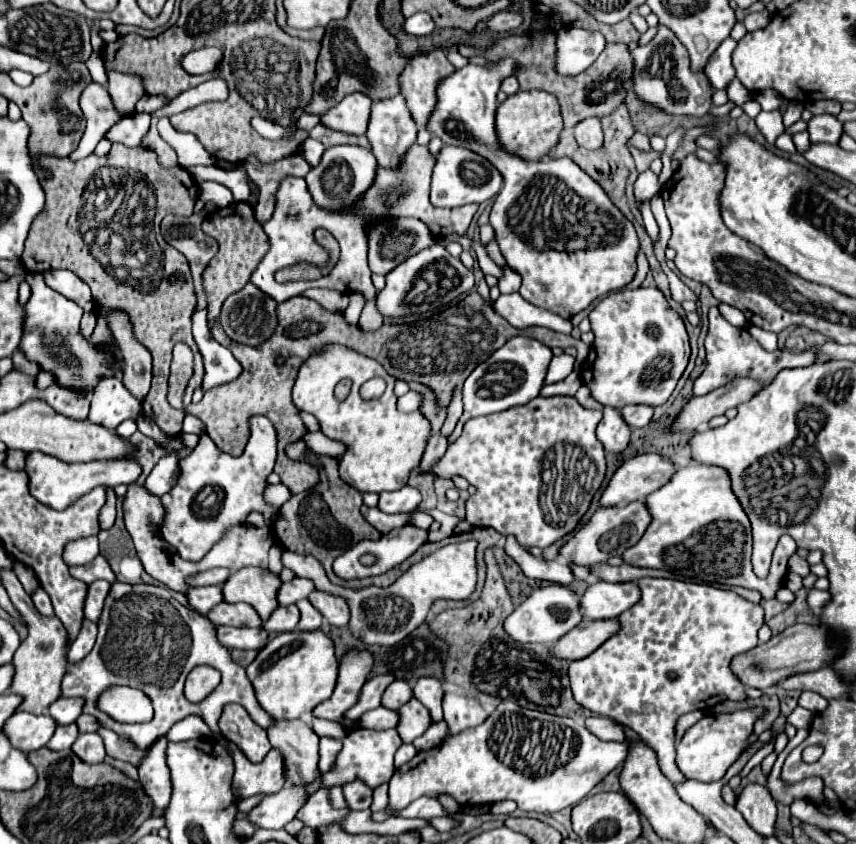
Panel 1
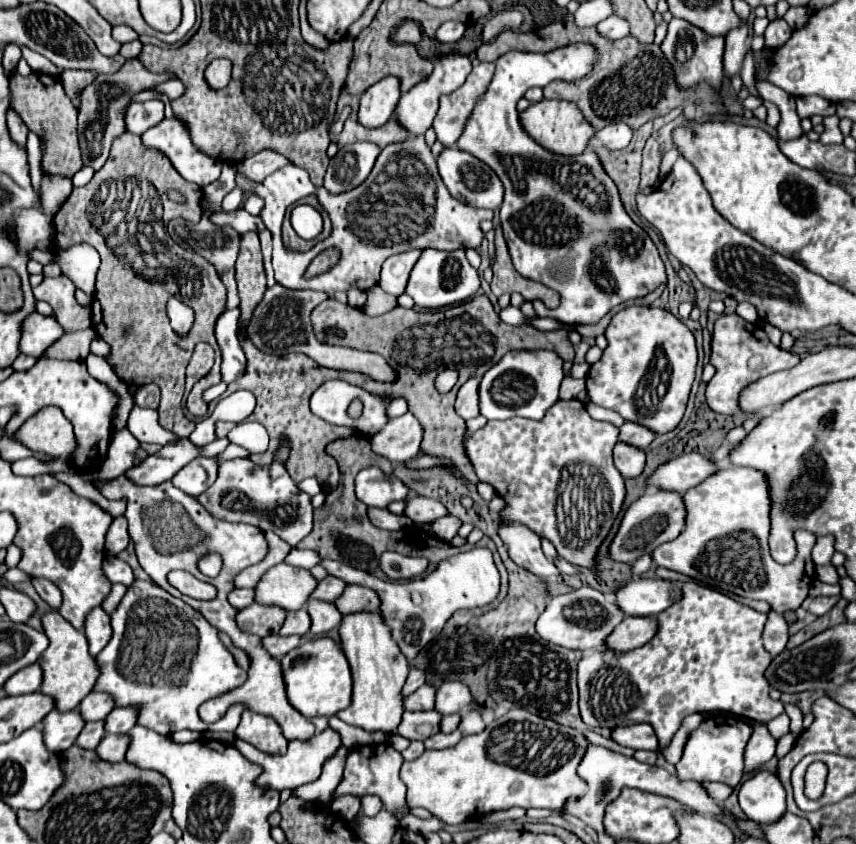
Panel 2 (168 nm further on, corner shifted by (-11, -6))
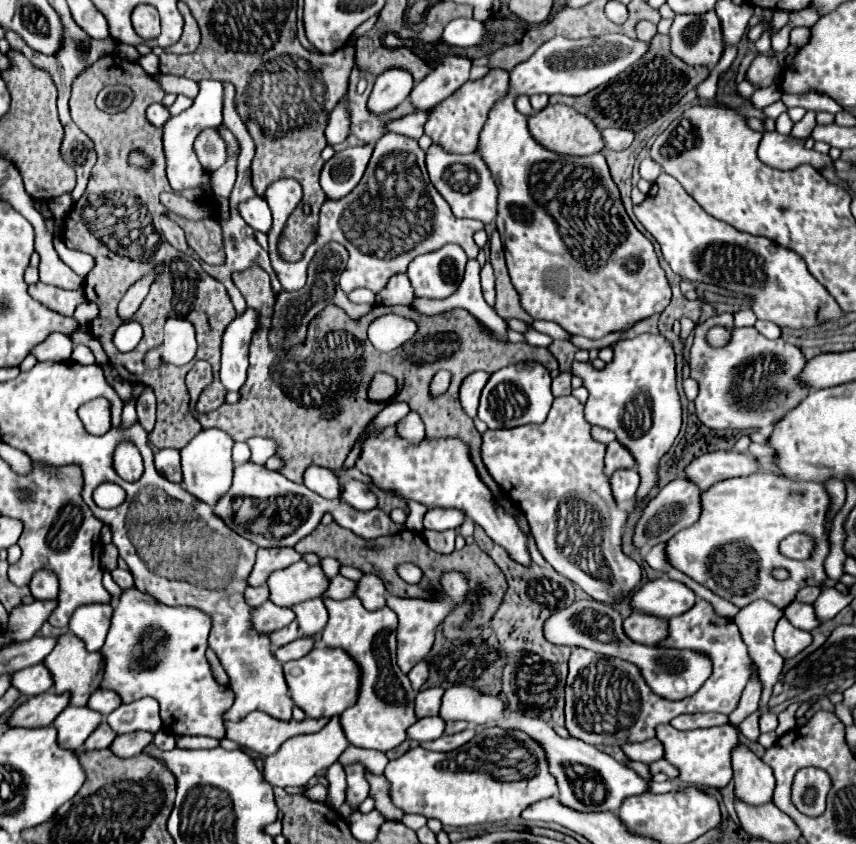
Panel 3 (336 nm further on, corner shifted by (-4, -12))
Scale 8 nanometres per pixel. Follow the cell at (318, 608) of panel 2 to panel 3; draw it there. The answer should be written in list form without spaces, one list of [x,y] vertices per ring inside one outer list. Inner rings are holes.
[[[320,598],[300,602],[300,604],[292,606],[292,610],[296,614],[296,622],[302,630],[302,636],[308,636],[308,638],[316,636],[318,632],[324,630],[326,622],[328,622],[328,612]]]

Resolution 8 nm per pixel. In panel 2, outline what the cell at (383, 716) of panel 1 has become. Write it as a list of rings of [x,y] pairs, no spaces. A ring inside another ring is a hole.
[[[437,710],[427,712],[405,712],[403,720],[397,728],[397,734],[407,740],[427,740],[429,736],[439,732],[441,714]]]

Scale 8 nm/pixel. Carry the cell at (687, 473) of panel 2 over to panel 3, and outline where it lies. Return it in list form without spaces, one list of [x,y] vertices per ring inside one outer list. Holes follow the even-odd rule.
[[[732,450],[710,452],[710,454],[702,454],[700,458],[694,458],[684,468],[684,476],[704,492],[720,480],[728,480],[734,476],[748,476],[756,472],[758,466],[760,464],[754,458],[748,458],[740,452],[732,452]]]

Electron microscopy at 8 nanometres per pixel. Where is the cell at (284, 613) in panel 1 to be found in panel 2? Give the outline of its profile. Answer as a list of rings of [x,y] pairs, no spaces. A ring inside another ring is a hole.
[[[301,608],[301,610],[295,610],[295,612],[289,612],[287,614],[287,620],[281,626],[279,634],[281,636],[291,636],[291,634],[305,636],[309,632],[309,626],[311,626],[311,618],[307,616],[307,610]]]

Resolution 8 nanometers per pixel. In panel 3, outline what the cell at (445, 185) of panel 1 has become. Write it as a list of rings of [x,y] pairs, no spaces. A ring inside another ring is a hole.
[[[432,144],[426,152],[426,168],[430,174],[430,182],[438,188],[438,192],[444,196],[444,200],[450,204],[452,212],[460,218],[476,218],[484,224],[492,222],[496,218],[496,184],[492,180],[492,174],[488,172],[488,166],[480,160],[480,154],[448,154],[440,146]]]

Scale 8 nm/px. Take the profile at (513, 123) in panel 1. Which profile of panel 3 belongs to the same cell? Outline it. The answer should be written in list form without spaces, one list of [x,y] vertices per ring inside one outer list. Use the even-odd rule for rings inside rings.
[[[556,104],[556,106],[546,106],[544,110],[528,116],[528,130],[532,138],[542,144],[544,148],[556,152],[556,154],[570,154],[570,156],[588,156],[598,150],[602,150],[604,142],[600,136],[600,130],[580,112],[576,112],[570,106]]]

